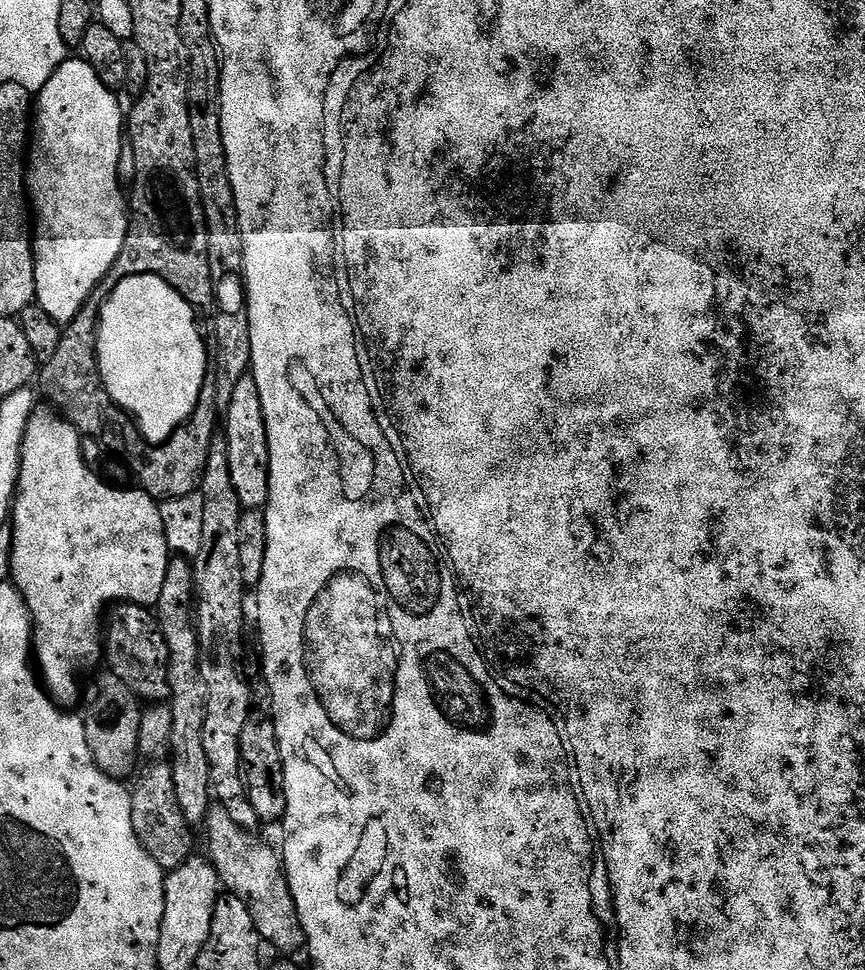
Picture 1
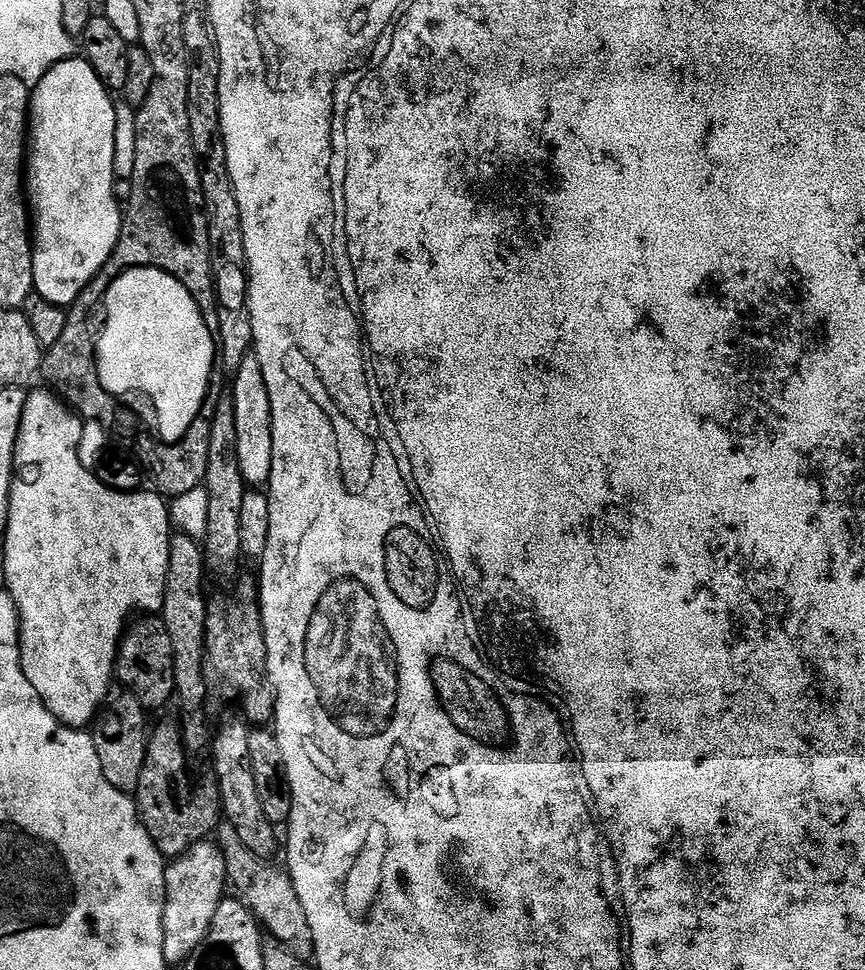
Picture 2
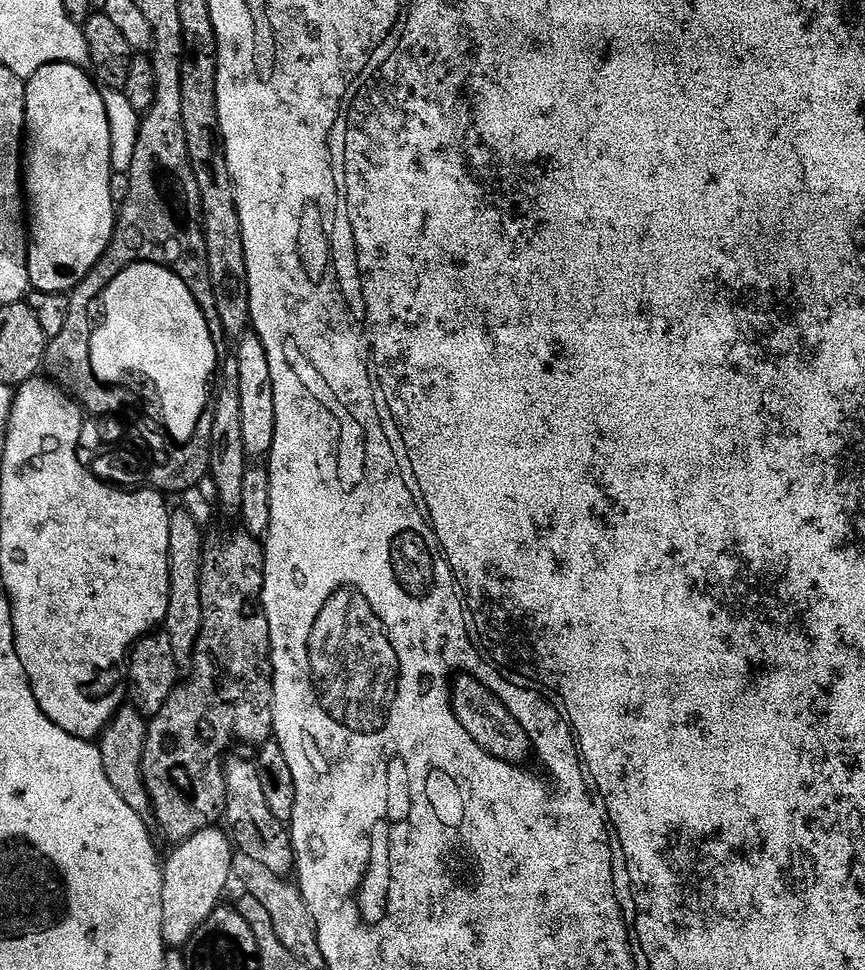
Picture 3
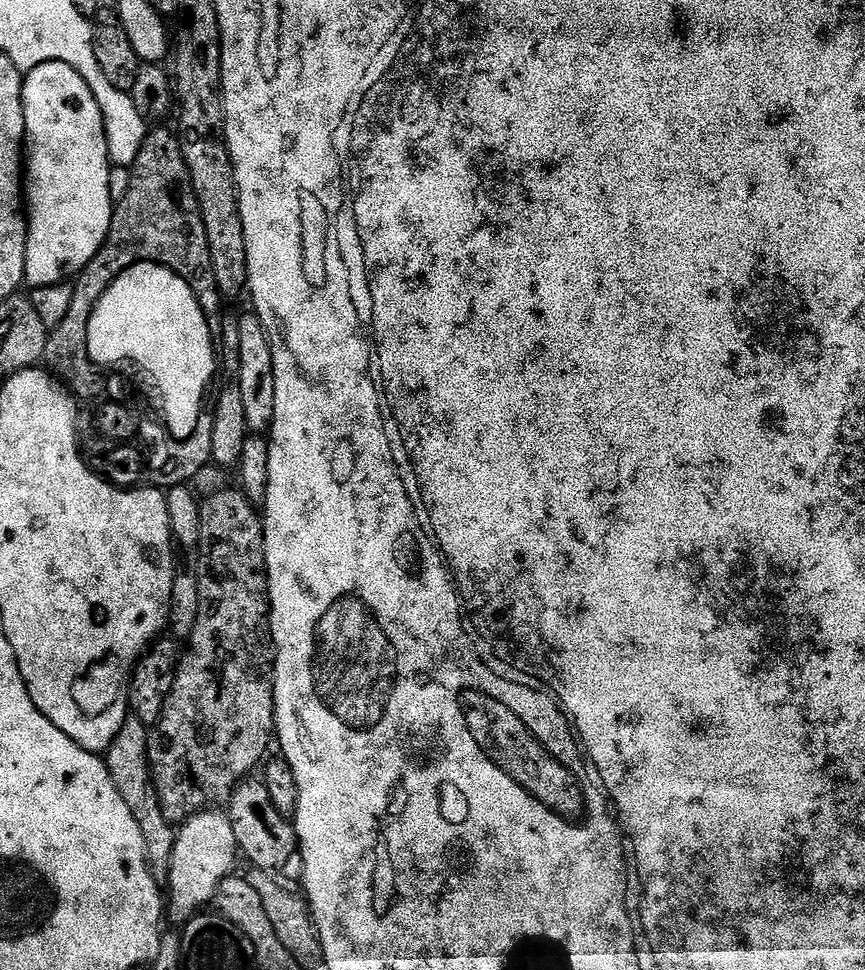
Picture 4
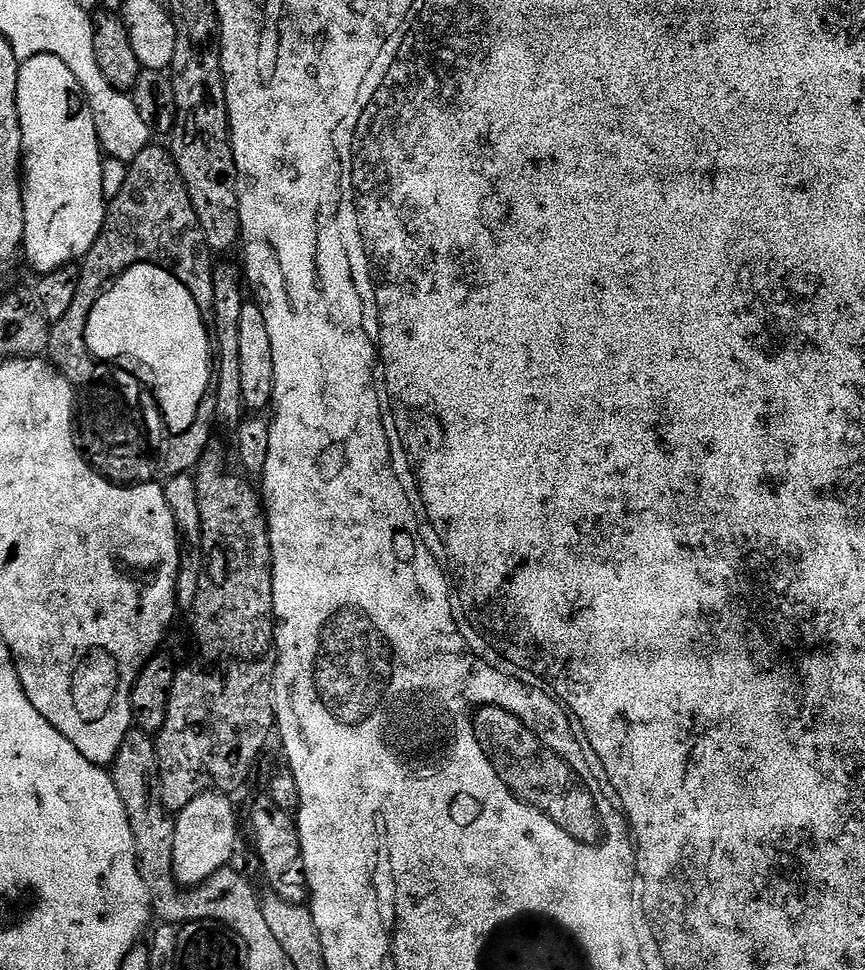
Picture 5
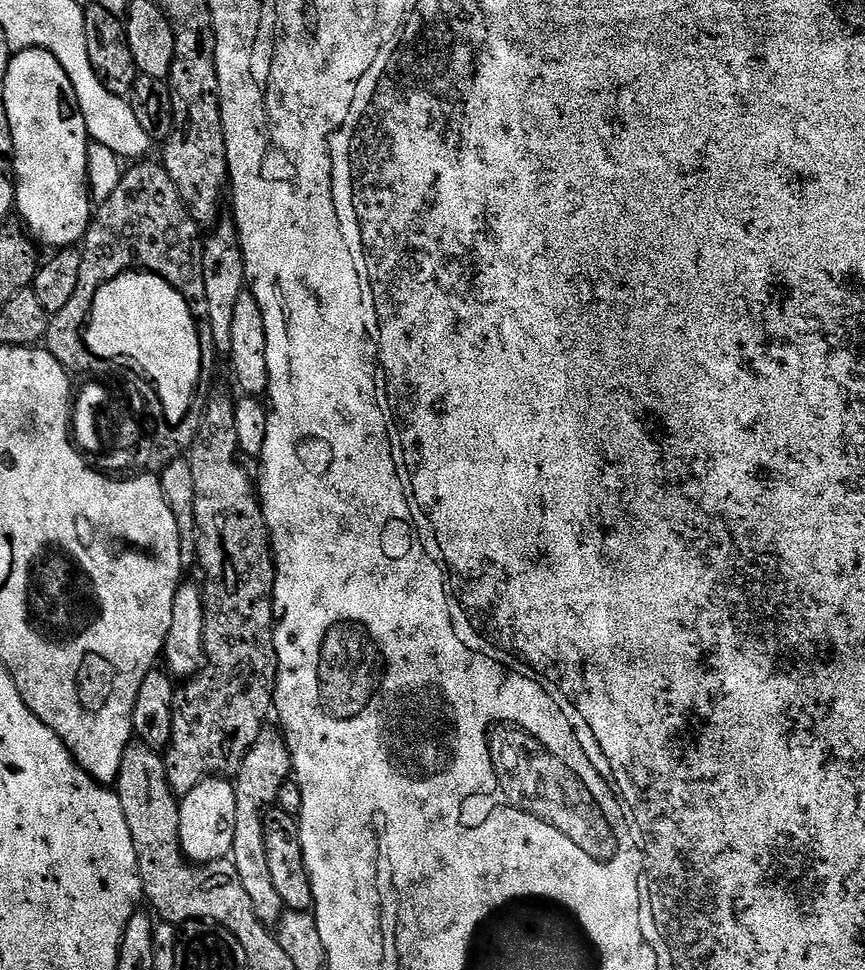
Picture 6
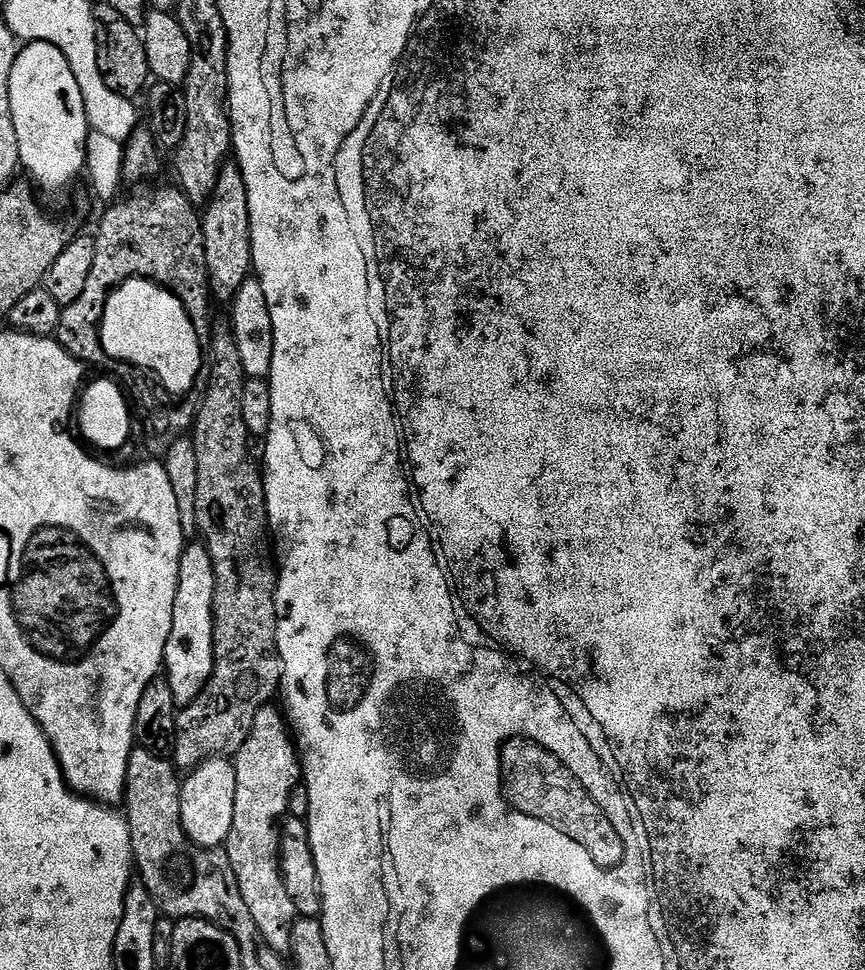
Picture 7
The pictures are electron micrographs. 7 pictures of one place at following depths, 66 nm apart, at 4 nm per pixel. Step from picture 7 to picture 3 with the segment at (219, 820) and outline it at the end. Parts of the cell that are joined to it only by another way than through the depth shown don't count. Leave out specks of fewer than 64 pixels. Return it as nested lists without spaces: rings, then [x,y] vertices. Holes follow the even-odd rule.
[[[219,827],[207,828],[198,834],[194,834],[188,840],[183,840],[181,844],[175,845],[171,849],[168,860],[163,861],[164,889],[162,890],[162,938],[165,945],[172,950],[180,950],[187,945],[189,938],[214,914],[216,908],[221,907],[224,891],[228,888],[228,880],[233,879],[232,857],[234,855],[234,845],[227,831]]]

